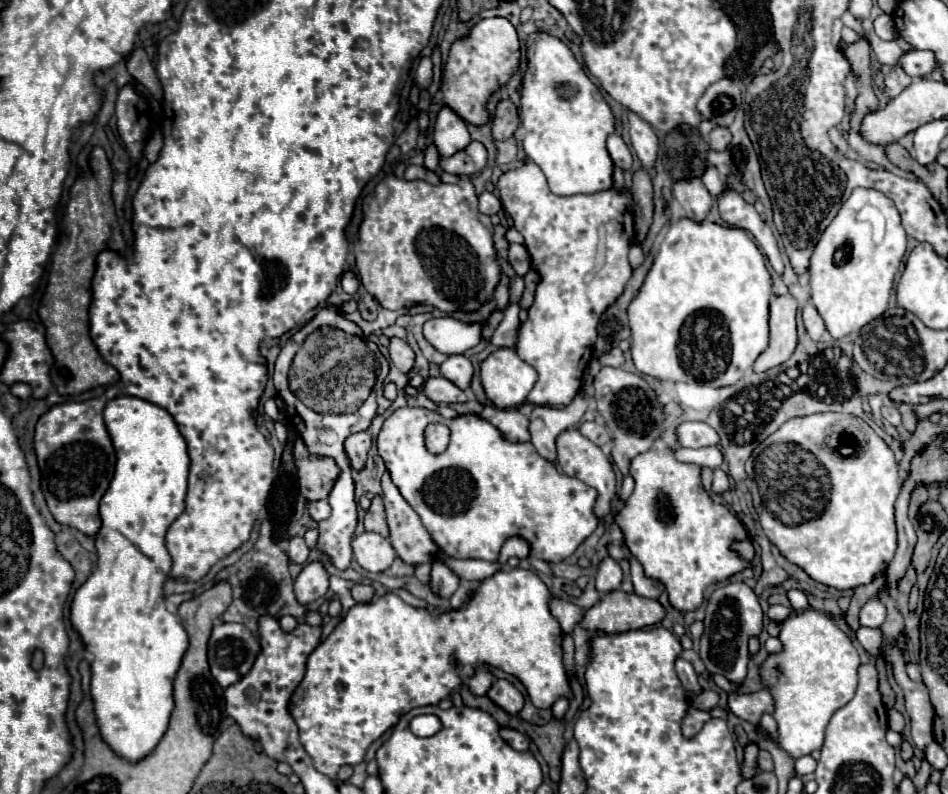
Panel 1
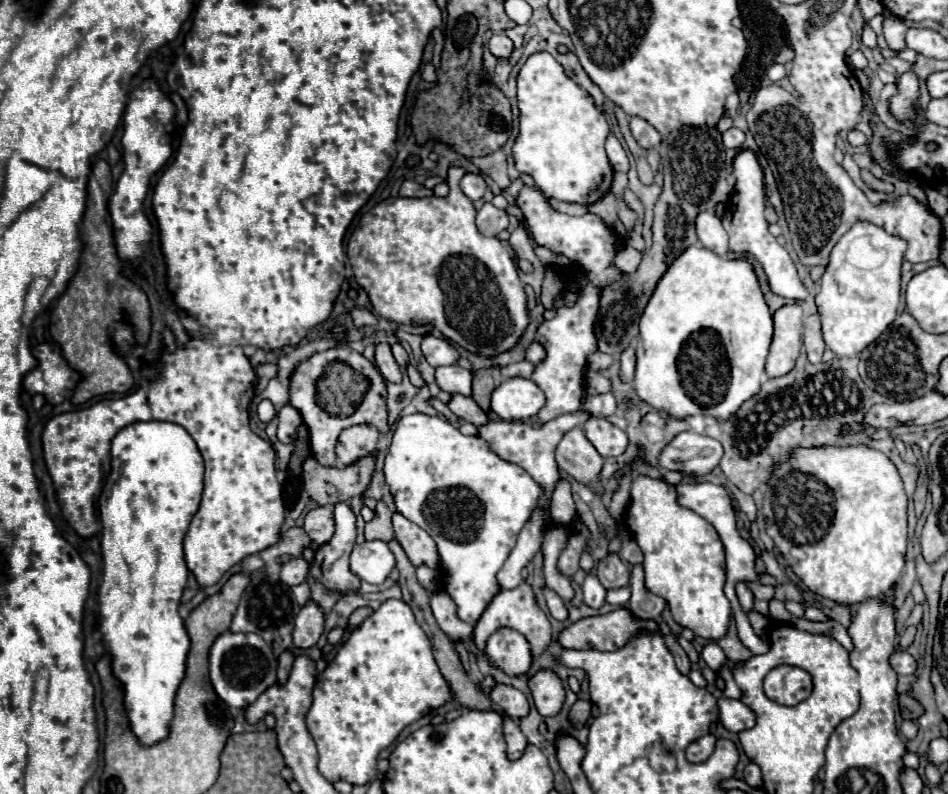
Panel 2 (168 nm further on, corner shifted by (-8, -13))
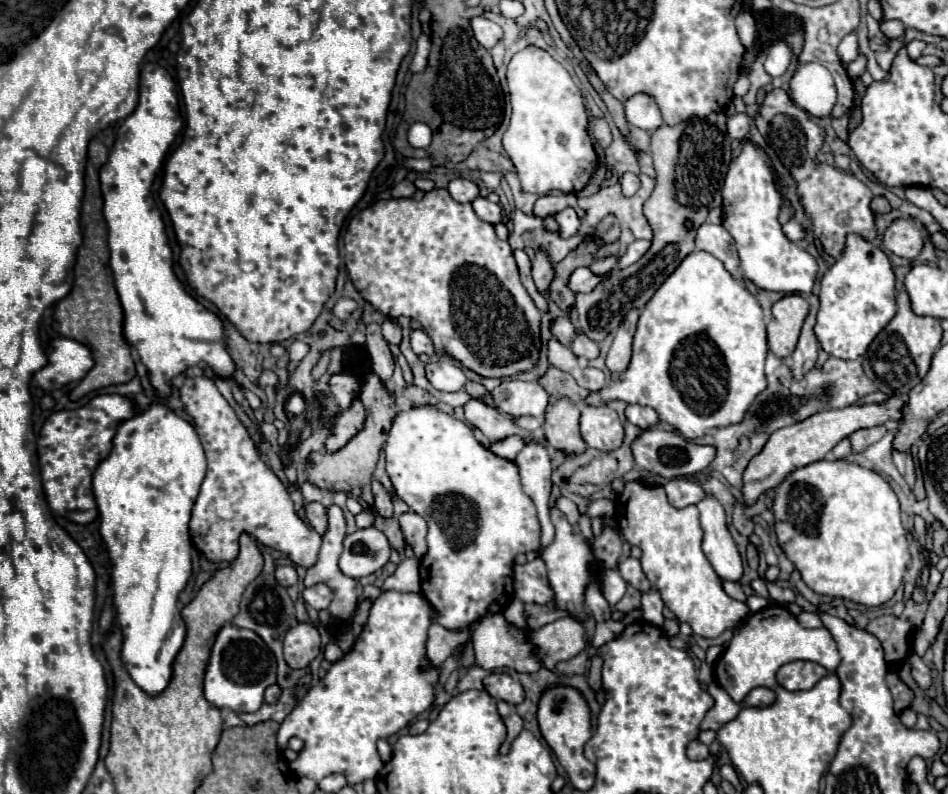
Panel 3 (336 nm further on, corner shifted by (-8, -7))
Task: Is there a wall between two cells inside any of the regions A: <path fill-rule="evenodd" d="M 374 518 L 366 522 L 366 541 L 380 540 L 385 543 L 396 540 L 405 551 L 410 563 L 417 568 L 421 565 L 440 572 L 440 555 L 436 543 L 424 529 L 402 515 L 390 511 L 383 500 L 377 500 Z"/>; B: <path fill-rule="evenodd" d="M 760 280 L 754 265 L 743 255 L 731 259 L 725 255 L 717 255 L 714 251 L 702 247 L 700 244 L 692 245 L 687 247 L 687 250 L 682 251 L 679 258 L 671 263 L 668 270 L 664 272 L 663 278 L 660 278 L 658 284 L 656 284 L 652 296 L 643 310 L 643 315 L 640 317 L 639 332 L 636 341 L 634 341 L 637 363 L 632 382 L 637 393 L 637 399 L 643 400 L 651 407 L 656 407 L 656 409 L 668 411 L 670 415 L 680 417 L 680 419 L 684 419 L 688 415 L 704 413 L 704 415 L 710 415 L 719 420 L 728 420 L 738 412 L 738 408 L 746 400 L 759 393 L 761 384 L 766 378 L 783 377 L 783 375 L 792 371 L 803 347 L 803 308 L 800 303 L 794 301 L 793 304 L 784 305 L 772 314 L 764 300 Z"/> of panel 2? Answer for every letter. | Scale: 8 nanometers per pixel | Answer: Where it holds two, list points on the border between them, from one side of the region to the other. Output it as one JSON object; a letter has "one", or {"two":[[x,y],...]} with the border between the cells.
{"A":{"two":[[393,513],[390,517],[395,539]]},"B":{"two":[[773,314],[773,332],[764,365],[766,377]]}}

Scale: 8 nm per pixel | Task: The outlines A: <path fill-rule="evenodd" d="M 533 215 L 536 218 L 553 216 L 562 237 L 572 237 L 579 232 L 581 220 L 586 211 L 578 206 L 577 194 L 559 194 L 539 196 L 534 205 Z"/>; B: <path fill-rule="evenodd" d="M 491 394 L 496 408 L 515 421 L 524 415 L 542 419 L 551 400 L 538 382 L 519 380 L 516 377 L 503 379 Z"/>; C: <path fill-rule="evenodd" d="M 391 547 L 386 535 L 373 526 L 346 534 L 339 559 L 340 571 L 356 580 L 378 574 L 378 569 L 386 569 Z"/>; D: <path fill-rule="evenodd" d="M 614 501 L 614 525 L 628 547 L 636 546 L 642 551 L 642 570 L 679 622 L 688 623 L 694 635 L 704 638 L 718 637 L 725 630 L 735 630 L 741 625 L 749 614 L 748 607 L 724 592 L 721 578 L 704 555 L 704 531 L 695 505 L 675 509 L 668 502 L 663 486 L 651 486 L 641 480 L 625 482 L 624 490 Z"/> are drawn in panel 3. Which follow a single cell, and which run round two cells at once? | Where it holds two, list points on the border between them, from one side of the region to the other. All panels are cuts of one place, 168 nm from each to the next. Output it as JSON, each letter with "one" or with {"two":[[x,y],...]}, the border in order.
{"A":{"two":[[552,215],[560,209],[571,207],[577,212],[580,220]]},"B":"one","C":"one","D":"one"}

